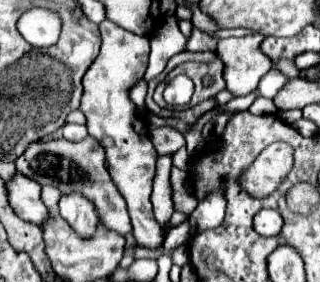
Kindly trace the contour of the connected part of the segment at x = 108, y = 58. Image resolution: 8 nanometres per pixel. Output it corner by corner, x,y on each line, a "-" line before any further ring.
104,20
100,24
102,34
102,48
96,56
94,64
86,70
82,78
84,94
80,102
80,110
88,118
88,134
94,136
106,150
106,166
116,182
118,190
122,192
128,212
132,218
132,228
138,244
148,250
158,250
164,242
162,226
156,222
152,212
152,180
156,176
156,158
158,152
148,136
148,126
140,112
136,110
134,102
130,100
130,88
142,80
146,66
150,44
146,36
138,36
134,32
122,30
114,26
114,22

